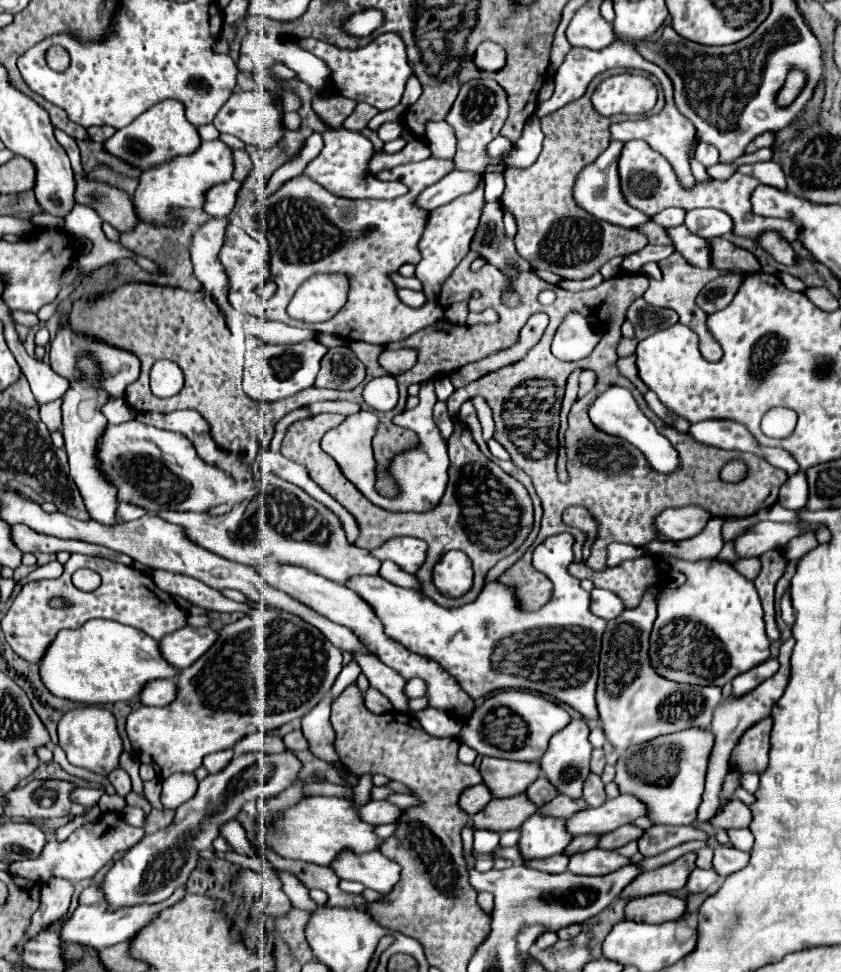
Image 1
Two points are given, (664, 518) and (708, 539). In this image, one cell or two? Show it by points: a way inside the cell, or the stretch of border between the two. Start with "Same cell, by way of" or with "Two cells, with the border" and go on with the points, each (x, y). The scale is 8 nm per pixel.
Two cells, with the border (663, 539), (680, 542), (681, 540), (694, 538), (705, 529), (709, 520), (714, 517)

